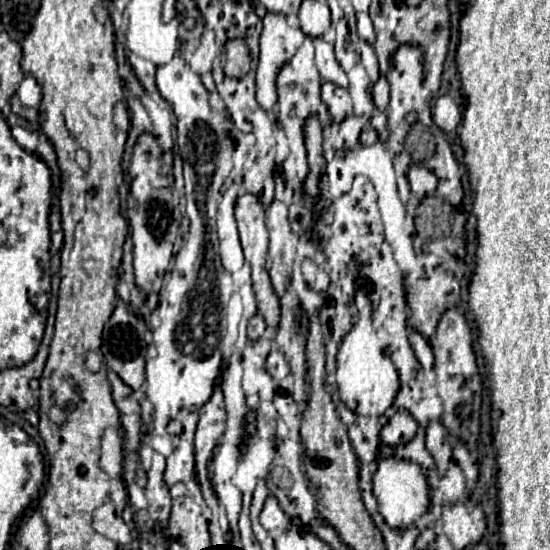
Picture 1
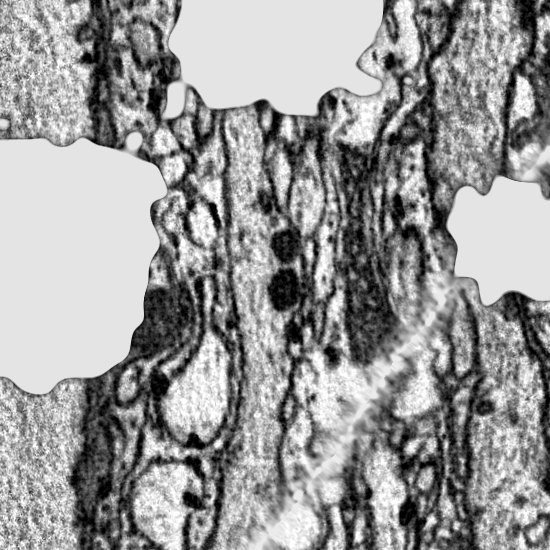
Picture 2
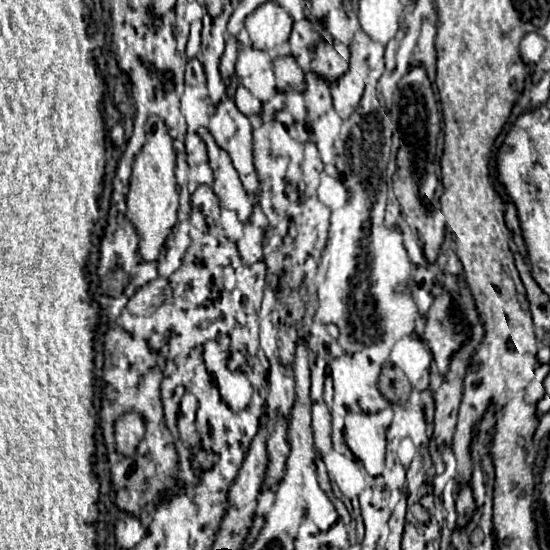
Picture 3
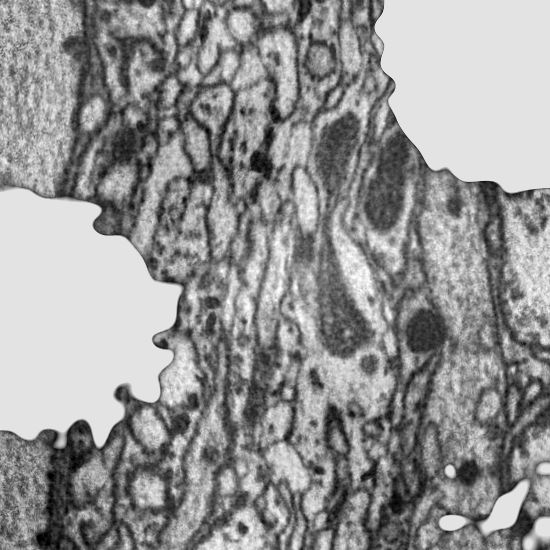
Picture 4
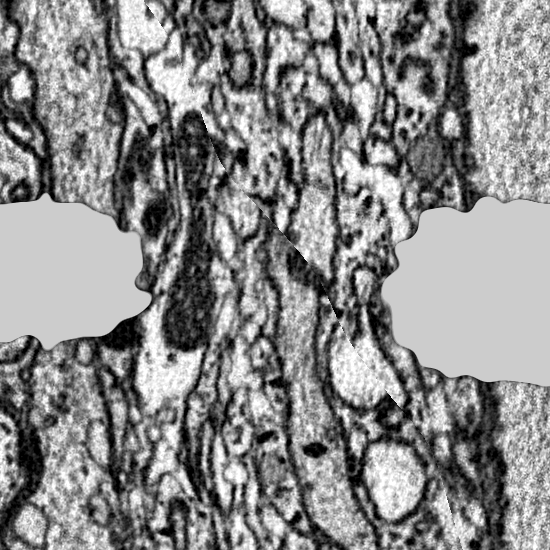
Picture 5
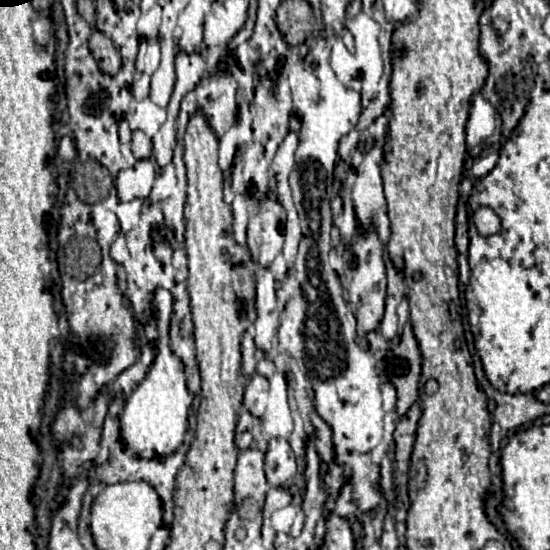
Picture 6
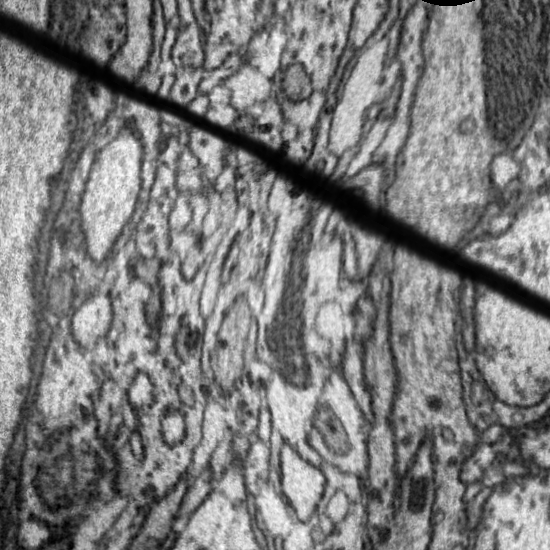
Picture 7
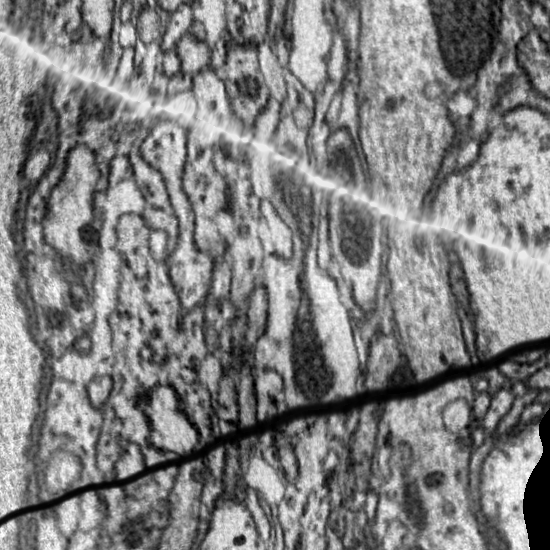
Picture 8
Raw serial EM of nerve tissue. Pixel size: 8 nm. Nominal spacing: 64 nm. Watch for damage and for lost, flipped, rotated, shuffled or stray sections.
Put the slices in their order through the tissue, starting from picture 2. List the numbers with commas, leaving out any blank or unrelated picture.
2, 6, 5, 1, 4, 8, 3, 7

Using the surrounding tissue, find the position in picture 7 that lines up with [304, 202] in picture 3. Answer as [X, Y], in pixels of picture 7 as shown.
[256, 207]

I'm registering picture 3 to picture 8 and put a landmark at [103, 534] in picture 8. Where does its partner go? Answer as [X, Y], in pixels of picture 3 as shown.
[175, 521]

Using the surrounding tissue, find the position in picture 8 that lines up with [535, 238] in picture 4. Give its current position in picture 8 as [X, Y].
[498, 280]

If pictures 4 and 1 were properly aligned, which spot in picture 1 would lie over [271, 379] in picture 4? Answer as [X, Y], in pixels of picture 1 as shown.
[272, 379]

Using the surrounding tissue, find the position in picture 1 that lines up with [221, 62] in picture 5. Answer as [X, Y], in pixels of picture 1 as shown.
[214, 50]

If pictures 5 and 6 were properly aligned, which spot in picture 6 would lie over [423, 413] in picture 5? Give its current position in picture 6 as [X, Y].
[105, 435]

